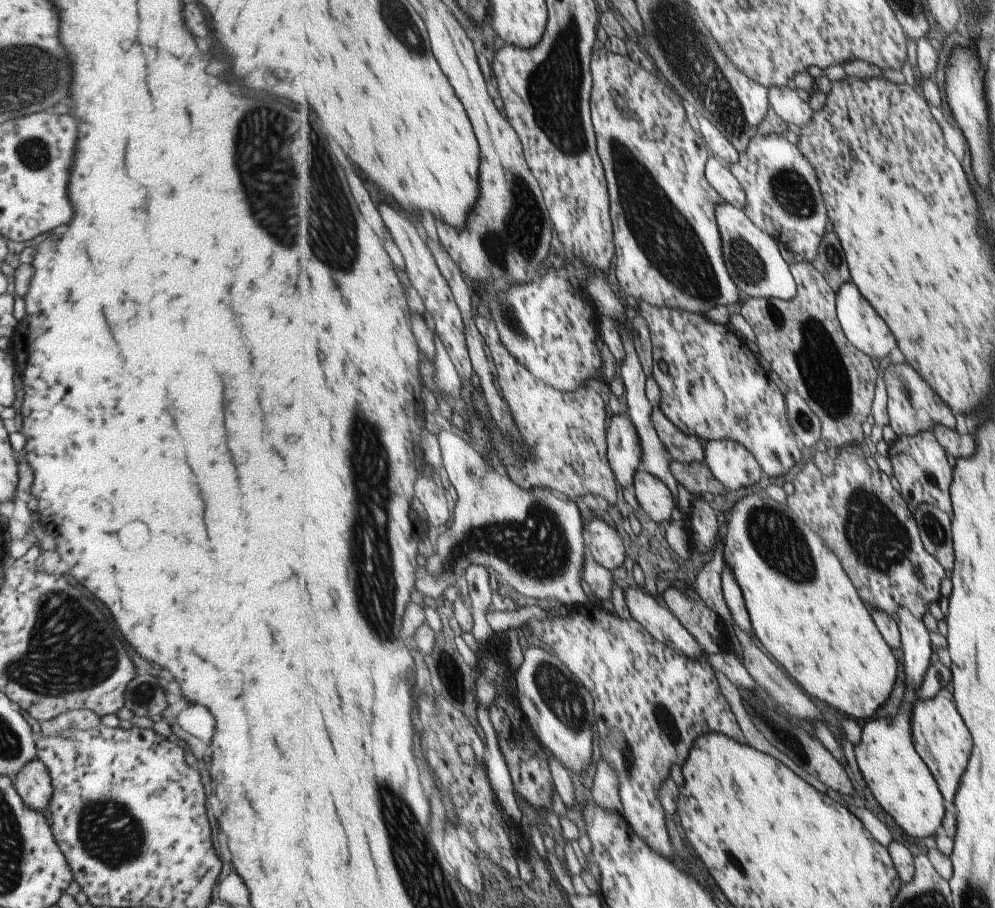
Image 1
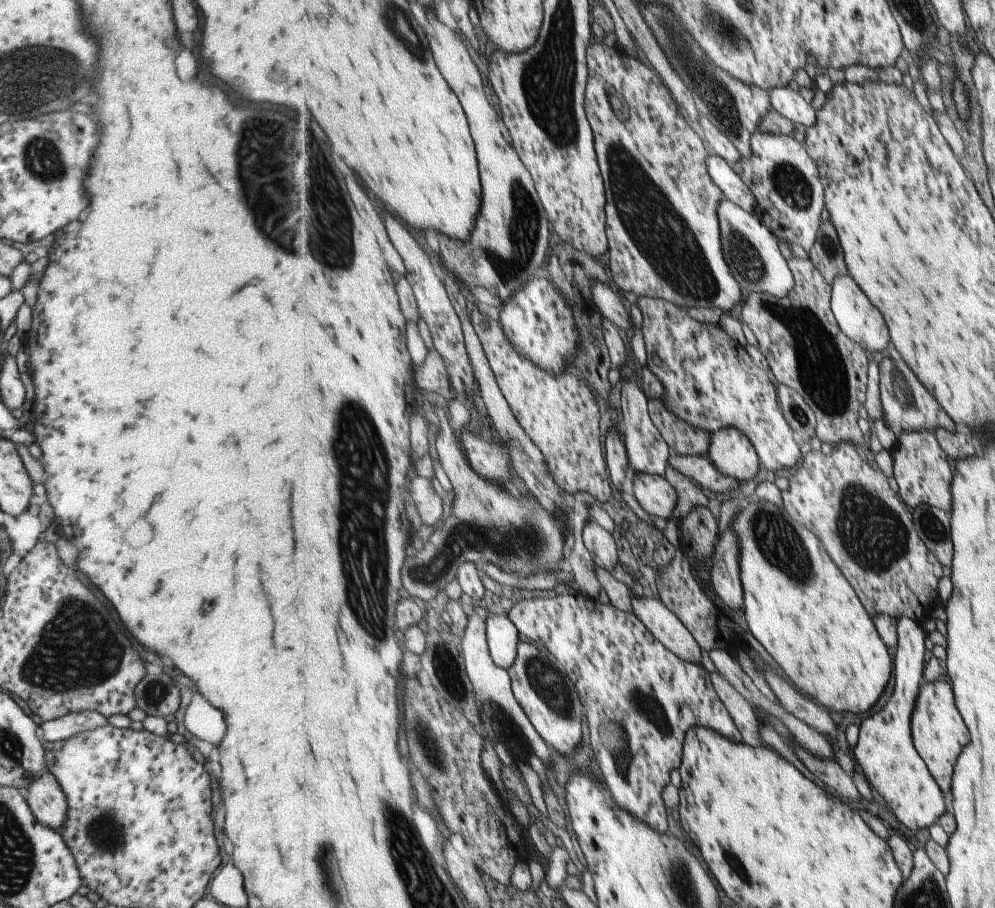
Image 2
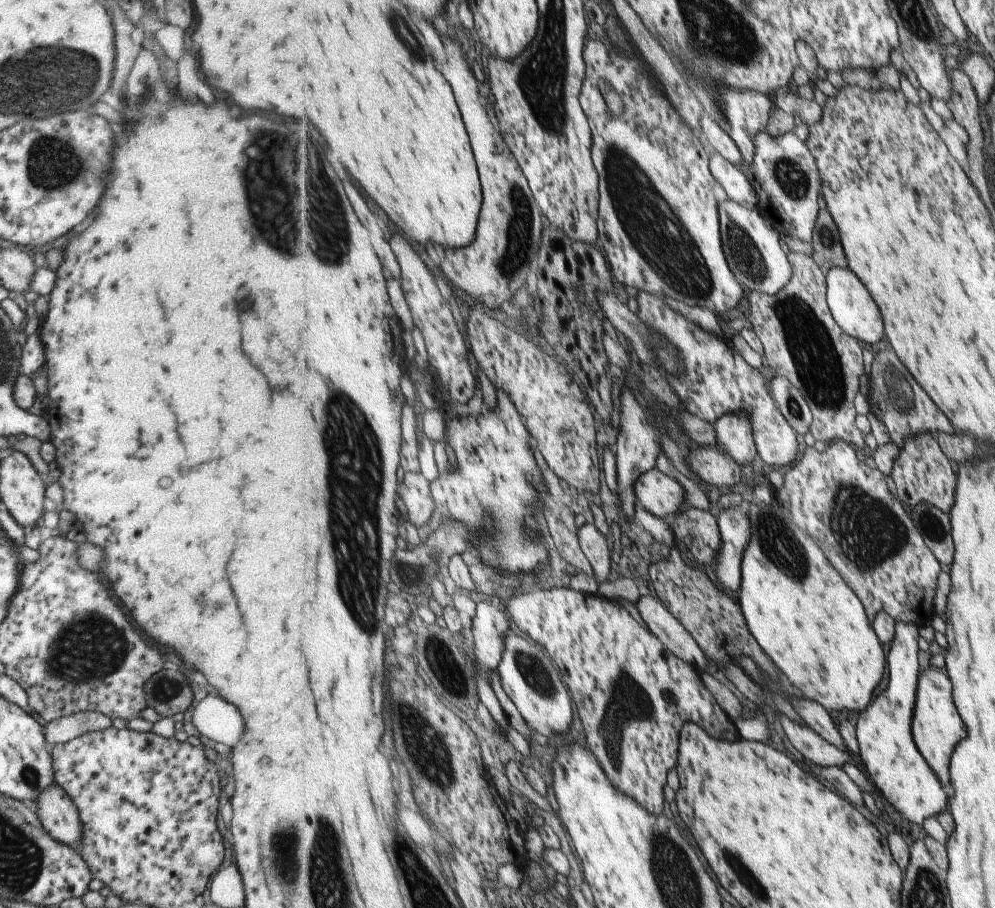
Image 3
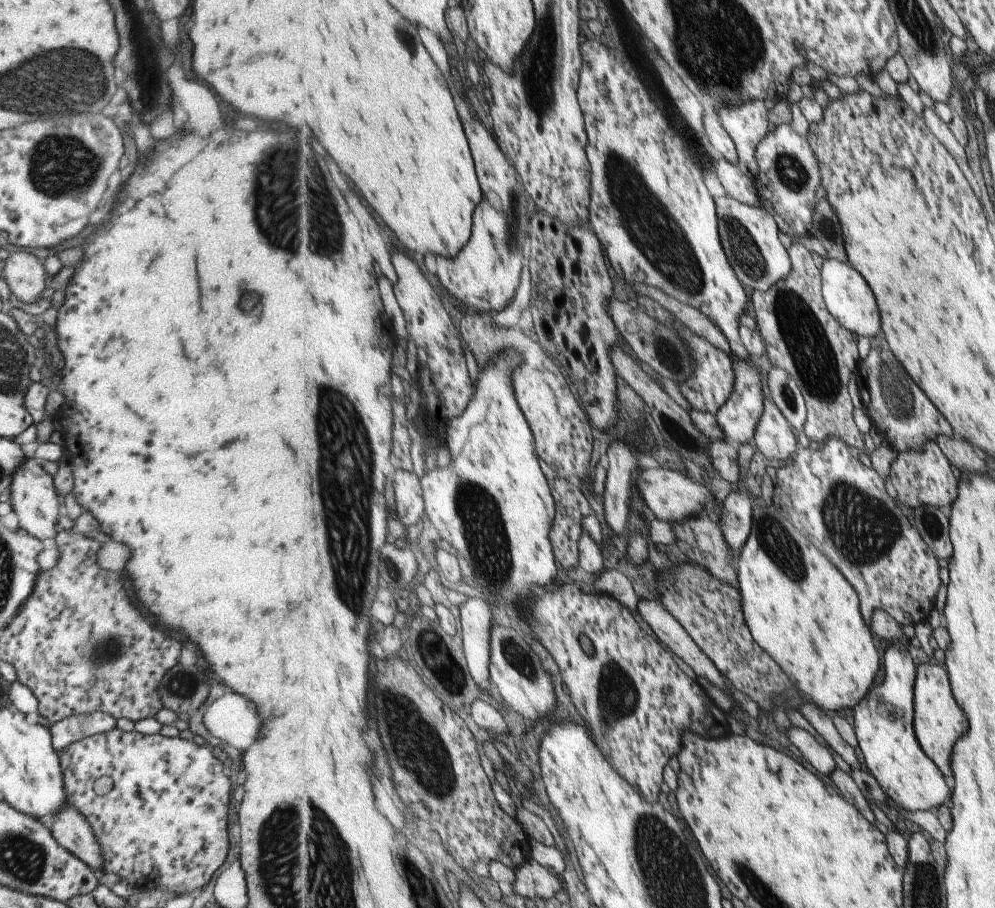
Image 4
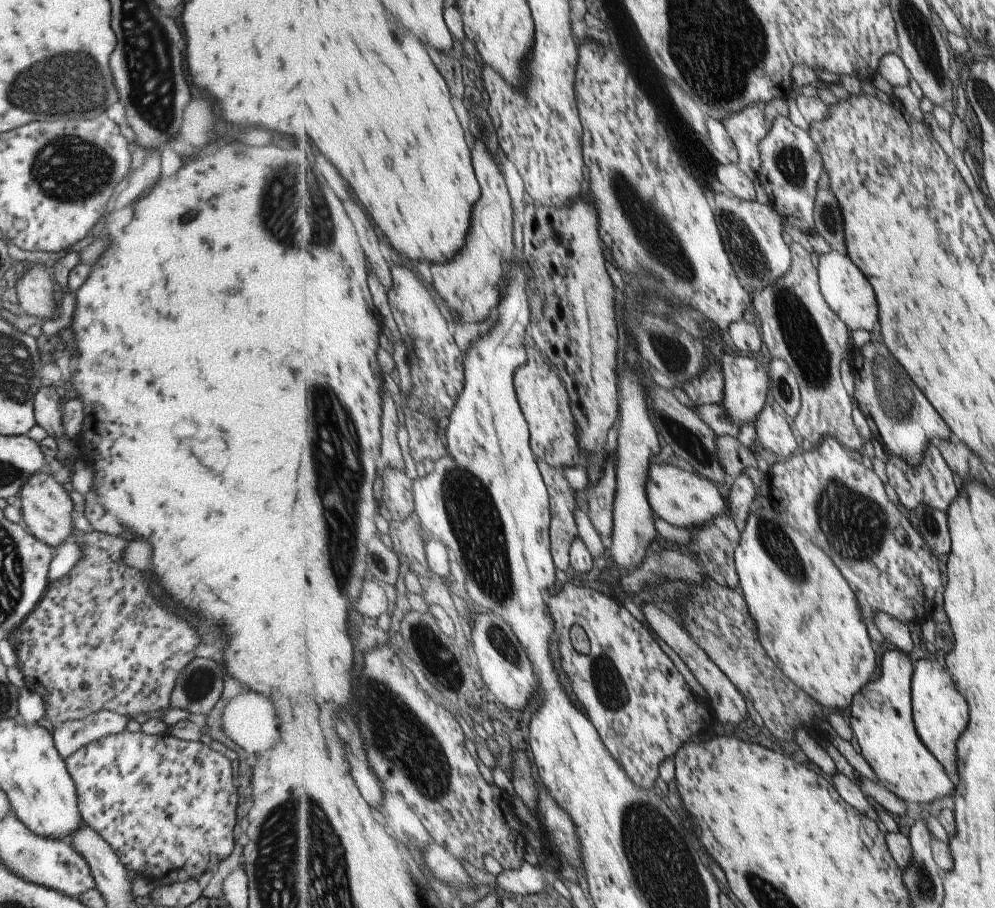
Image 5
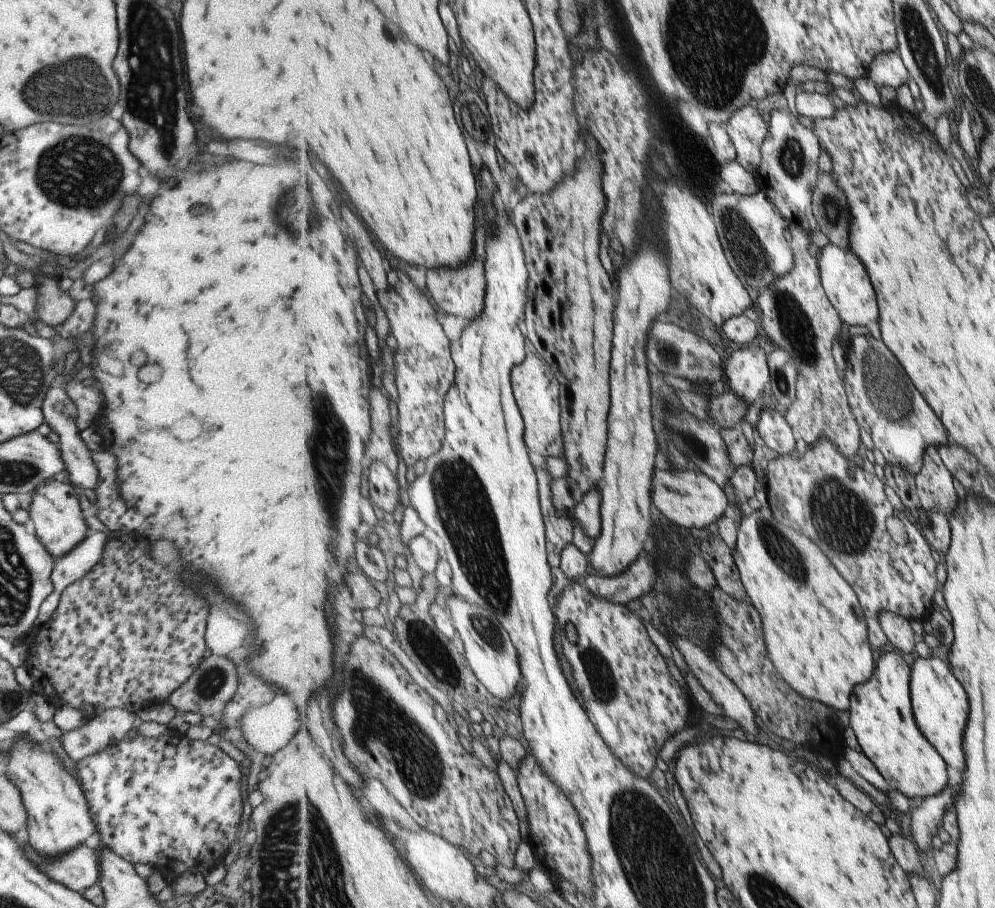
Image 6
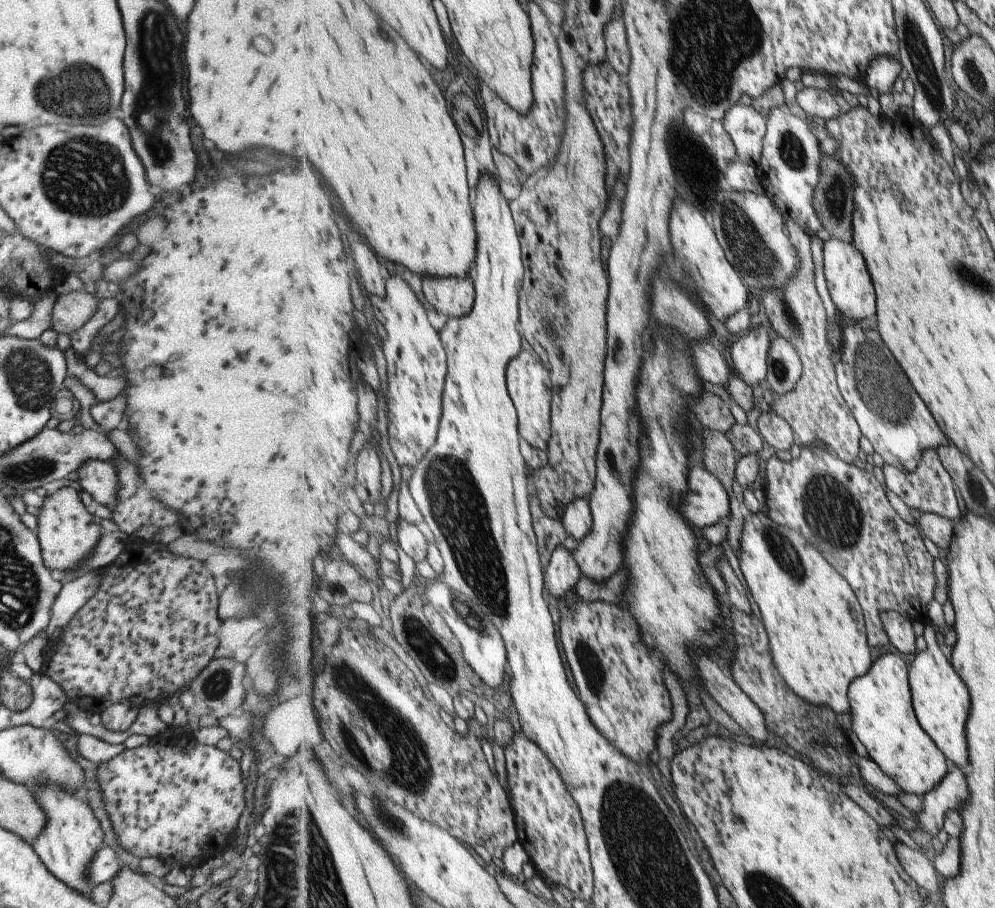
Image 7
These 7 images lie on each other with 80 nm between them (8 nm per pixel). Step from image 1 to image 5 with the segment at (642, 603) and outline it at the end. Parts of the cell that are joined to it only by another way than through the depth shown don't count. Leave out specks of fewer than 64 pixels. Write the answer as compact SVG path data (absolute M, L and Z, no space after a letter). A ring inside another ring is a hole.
M645 604L643 606L645 618L648 620L649 626L654 632L657 632L665 642L669 642L670 648L685 662L686 666L691 670L696 680L703 686L704 690L709 694L711 704L715 712L722 718L728 718L733 724L740 724L747 715L747 704L745 698L741 696L742 692L735 686L734 682L726 675L717 663L702 649L702 646L695 642L695 639L688 633L688 630L675 622L667 612L663 612L657 604Z

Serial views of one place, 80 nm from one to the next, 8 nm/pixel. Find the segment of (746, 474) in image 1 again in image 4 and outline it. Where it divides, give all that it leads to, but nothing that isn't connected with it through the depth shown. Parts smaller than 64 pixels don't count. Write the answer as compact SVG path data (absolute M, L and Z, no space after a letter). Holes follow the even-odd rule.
M735 357L734 365L736 366L736 375L738 376L734 394L731 395L727 404L716 415L720 427L723 429L725 440L736 447L740 444L749 443L753 446L756 428L764 409L765 394L763 394L763 384L761 384L757 363L750 363L744 361L741 357Z

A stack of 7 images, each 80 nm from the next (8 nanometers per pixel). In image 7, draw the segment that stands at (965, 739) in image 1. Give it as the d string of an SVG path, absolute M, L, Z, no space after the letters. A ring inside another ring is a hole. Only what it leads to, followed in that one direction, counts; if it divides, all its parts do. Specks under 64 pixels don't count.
M931 636L931 646L925 651L916 652L911 665L911 690L915 710L922 727L931 735L946 758L957 766L967 766L965 750L965 718L969 712L969 696L961 676L951 666L949 658L939 648L940 638Z

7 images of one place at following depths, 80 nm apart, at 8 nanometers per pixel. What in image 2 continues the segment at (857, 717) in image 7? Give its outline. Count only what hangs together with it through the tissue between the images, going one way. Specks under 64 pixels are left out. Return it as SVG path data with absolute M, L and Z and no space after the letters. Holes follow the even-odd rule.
M901 617L898 619L898 639L893 694L881 711L861 722L859 739L856 746L851 750L851 754L868 783L883 798L885 806L892 811L899 822L911 830L923 830L923 828L933 826L947 812L942 787L939 786L937 779L930 771L930 767L927 766L926 760L919 754L917 747L913 744L913 708L916 707L917 698L920 695L919 690L922 690L921 682L923 682L923 670L926 670L925 654L927 654L925 640L928 640L928 638L926 630L914 618Z

